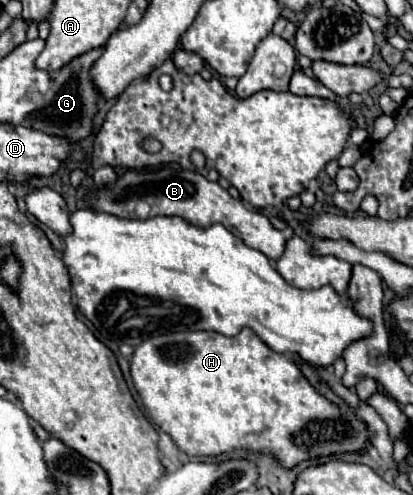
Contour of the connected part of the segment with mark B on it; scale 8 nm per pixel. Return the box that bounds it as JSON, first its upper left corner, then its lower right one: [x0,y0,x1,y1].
[86,168,294,260]

